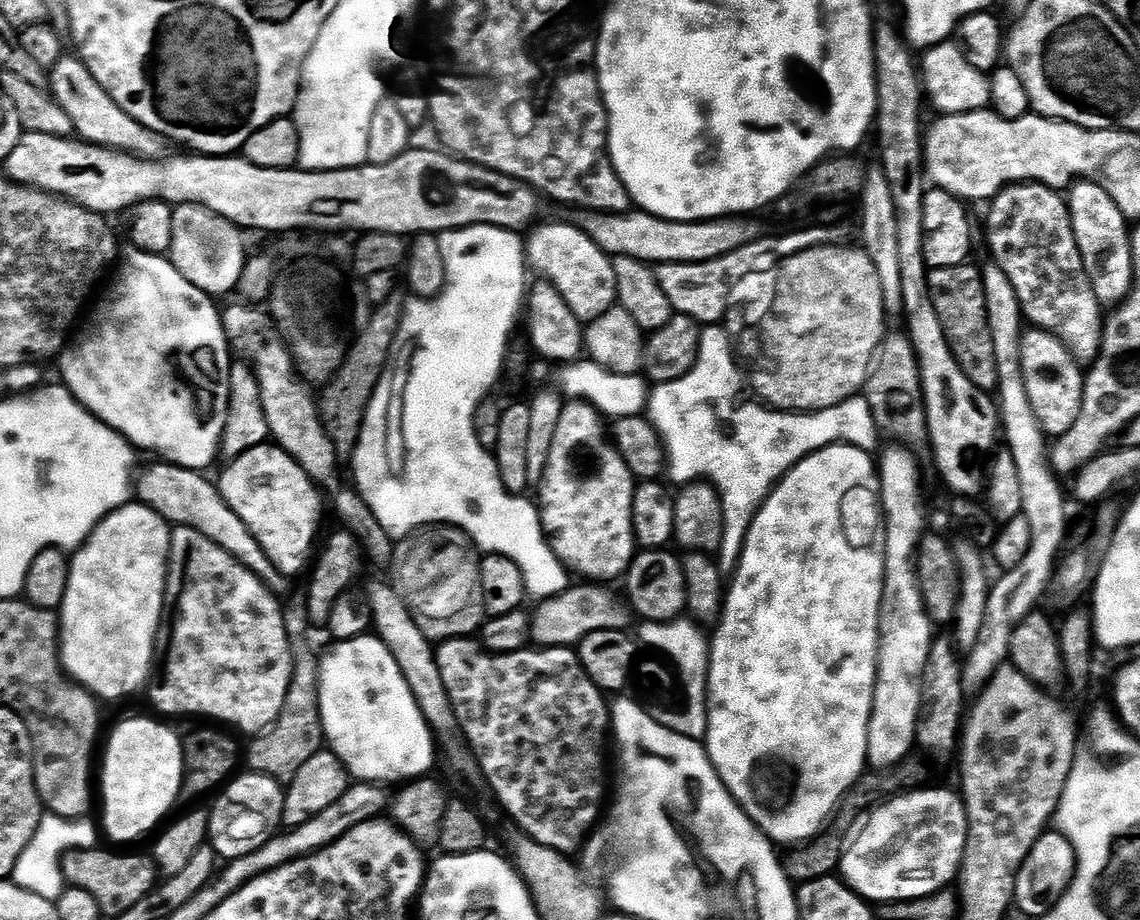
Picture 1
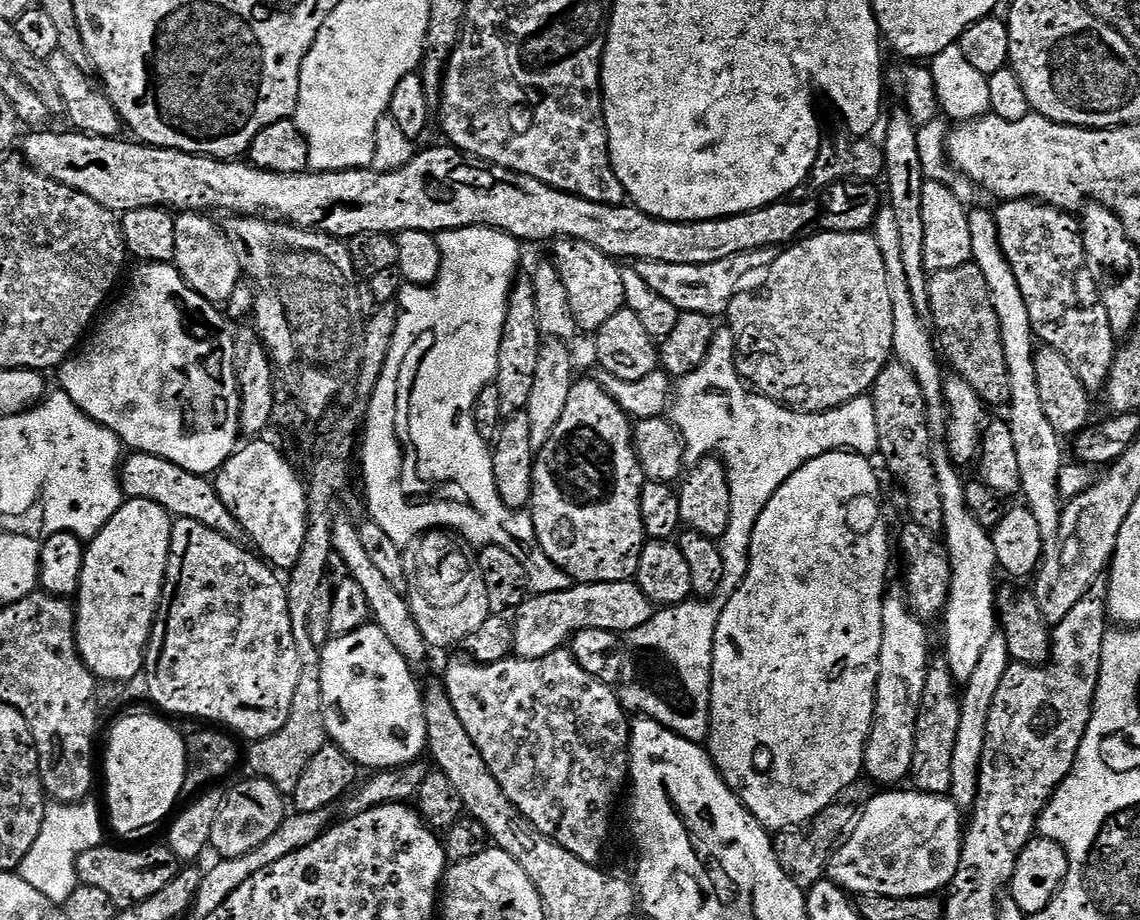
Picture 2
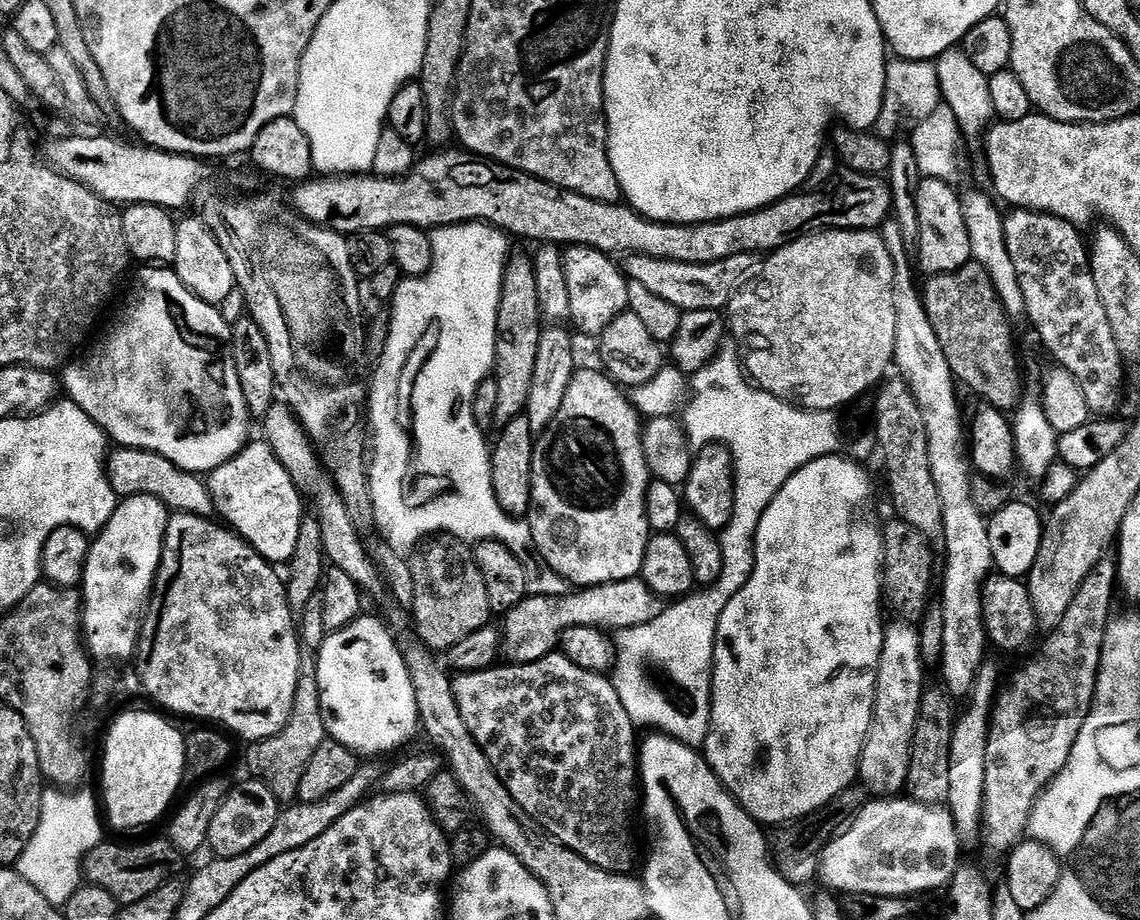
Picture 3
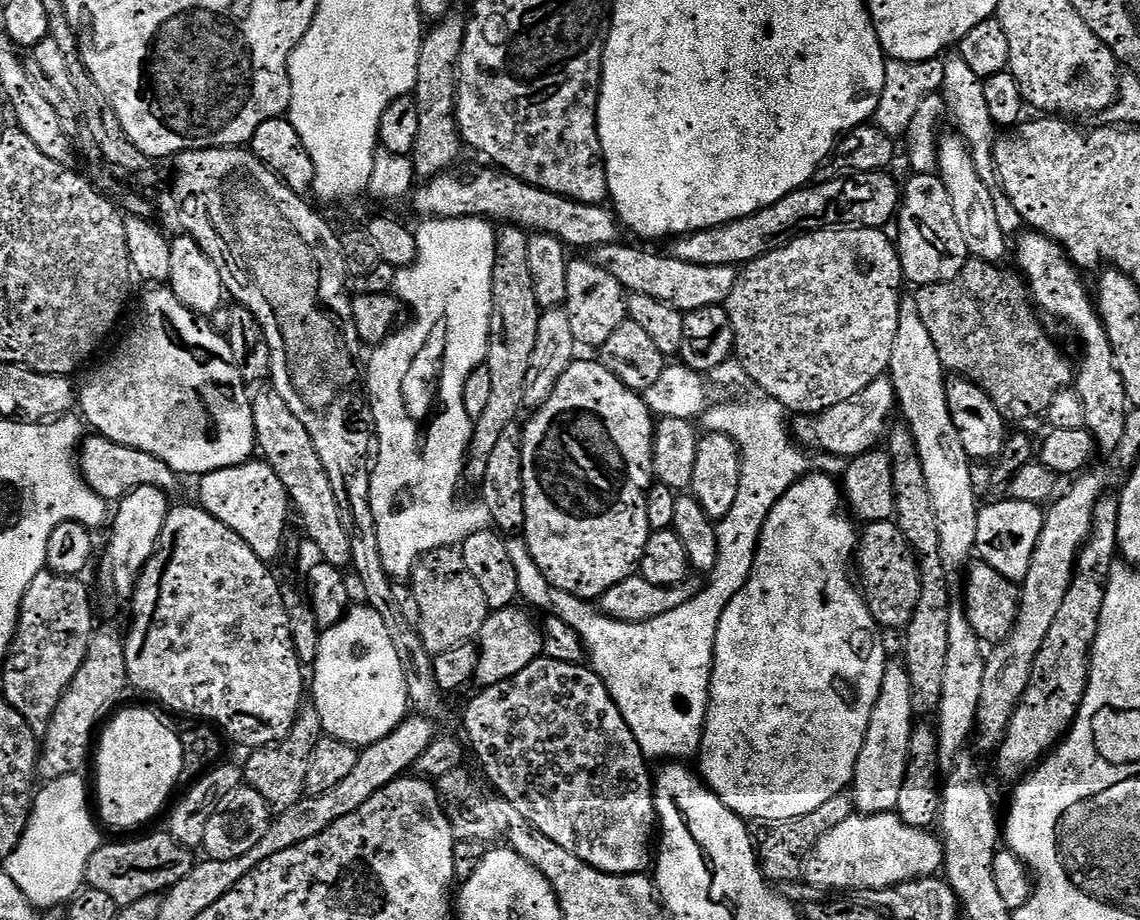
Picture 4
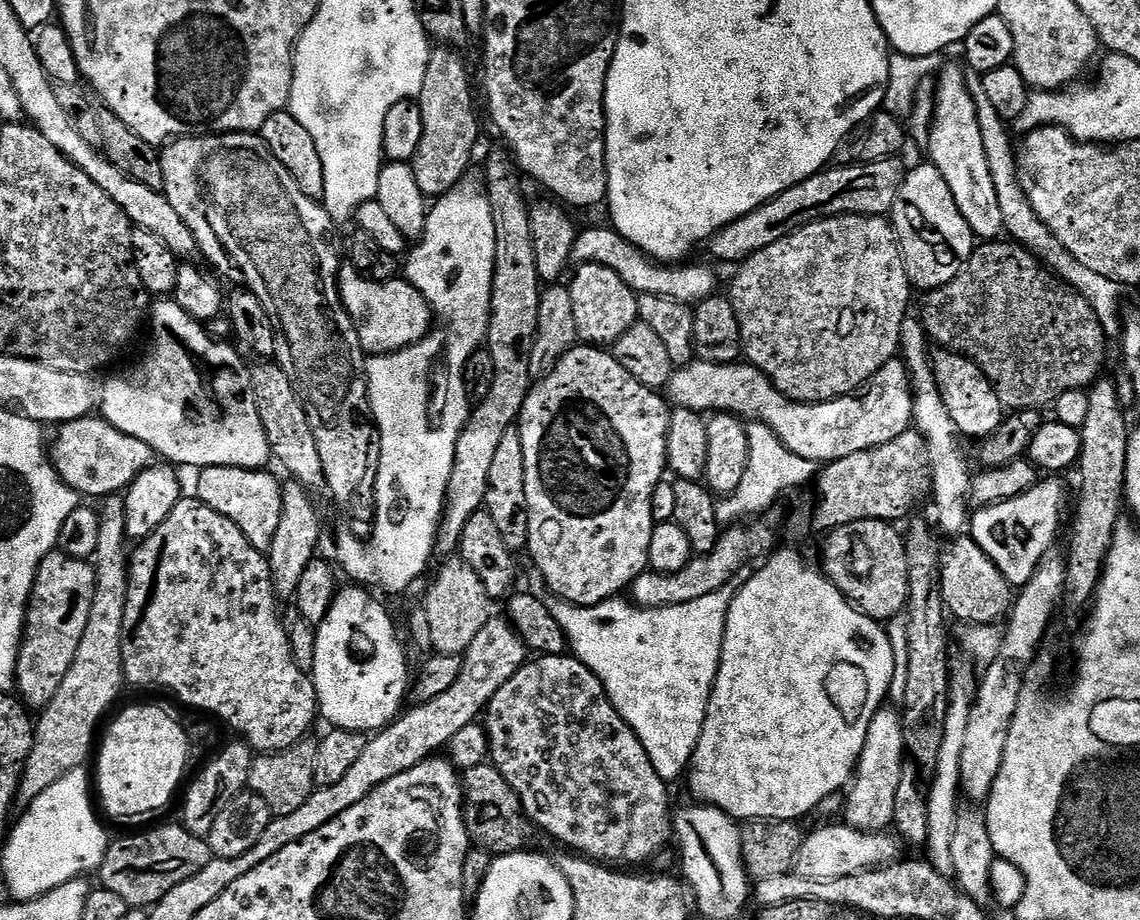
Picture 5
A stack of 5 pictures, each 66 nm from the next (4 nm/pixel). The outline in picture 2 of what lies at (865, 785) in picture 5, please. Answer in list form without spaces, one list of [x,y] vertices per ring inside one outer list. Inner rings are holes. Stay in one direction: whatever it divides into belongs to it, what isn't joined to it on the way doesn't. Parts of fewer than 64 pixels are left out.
[[[889,591],[882,606],[882,650],[880,651],[880,673],[876,683],[876,717],[872,720],[872,733],[868,735],[868,744],[864,748],[864,767],[867,779],[873,785],[896,786],[899,780],[907,781],[912,770],[914,754],[914,734],[916,733],[916,715],[920,709],[922,690],[926,686],[926,674],[930,663],[928,656],[928,632],[925,621],[919,620],[912,611],[909,601],[898,593]]]

